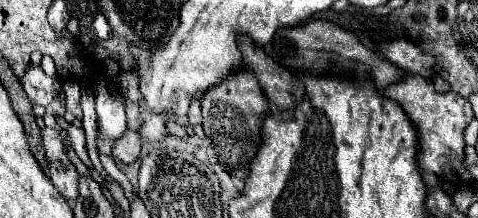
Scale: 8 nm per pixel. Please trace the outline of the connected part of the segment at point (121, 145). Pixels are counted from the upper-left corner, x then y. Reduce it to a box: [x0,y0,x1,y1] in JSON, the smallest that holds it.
[112,128,142,164]

